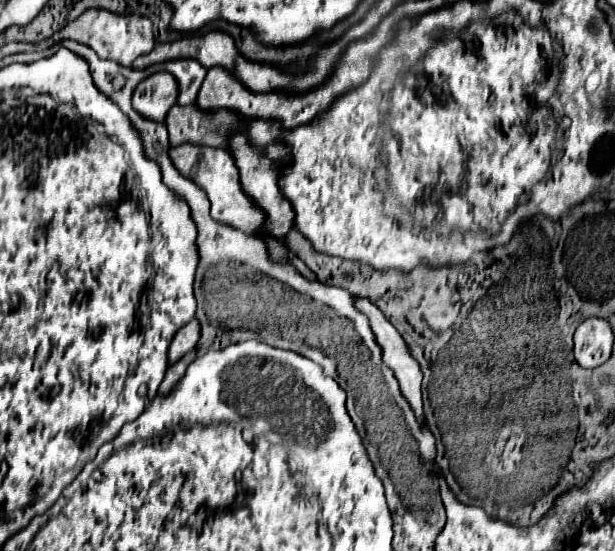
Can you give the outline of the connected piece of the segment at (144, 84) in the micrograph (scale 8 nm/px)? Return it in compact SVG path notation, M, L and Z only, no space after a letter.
M159 71L137 85L133 93L133 109L141 115L149 115L149 119L163 121L169 109L177 103L177 97L177 79L167 71Z

